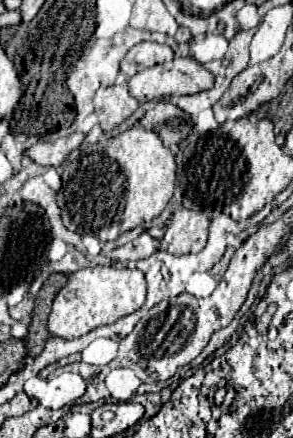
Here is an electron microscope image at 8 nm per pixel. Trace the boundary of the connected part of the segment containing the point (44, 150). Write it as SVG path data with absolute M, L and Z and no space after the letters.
M75 132L71 136L53 140L53 142L37 142L31 148L25 150L25 154L37 162L39 166L59 166L75 148L79 148L79 144L83 142L83 134Z

